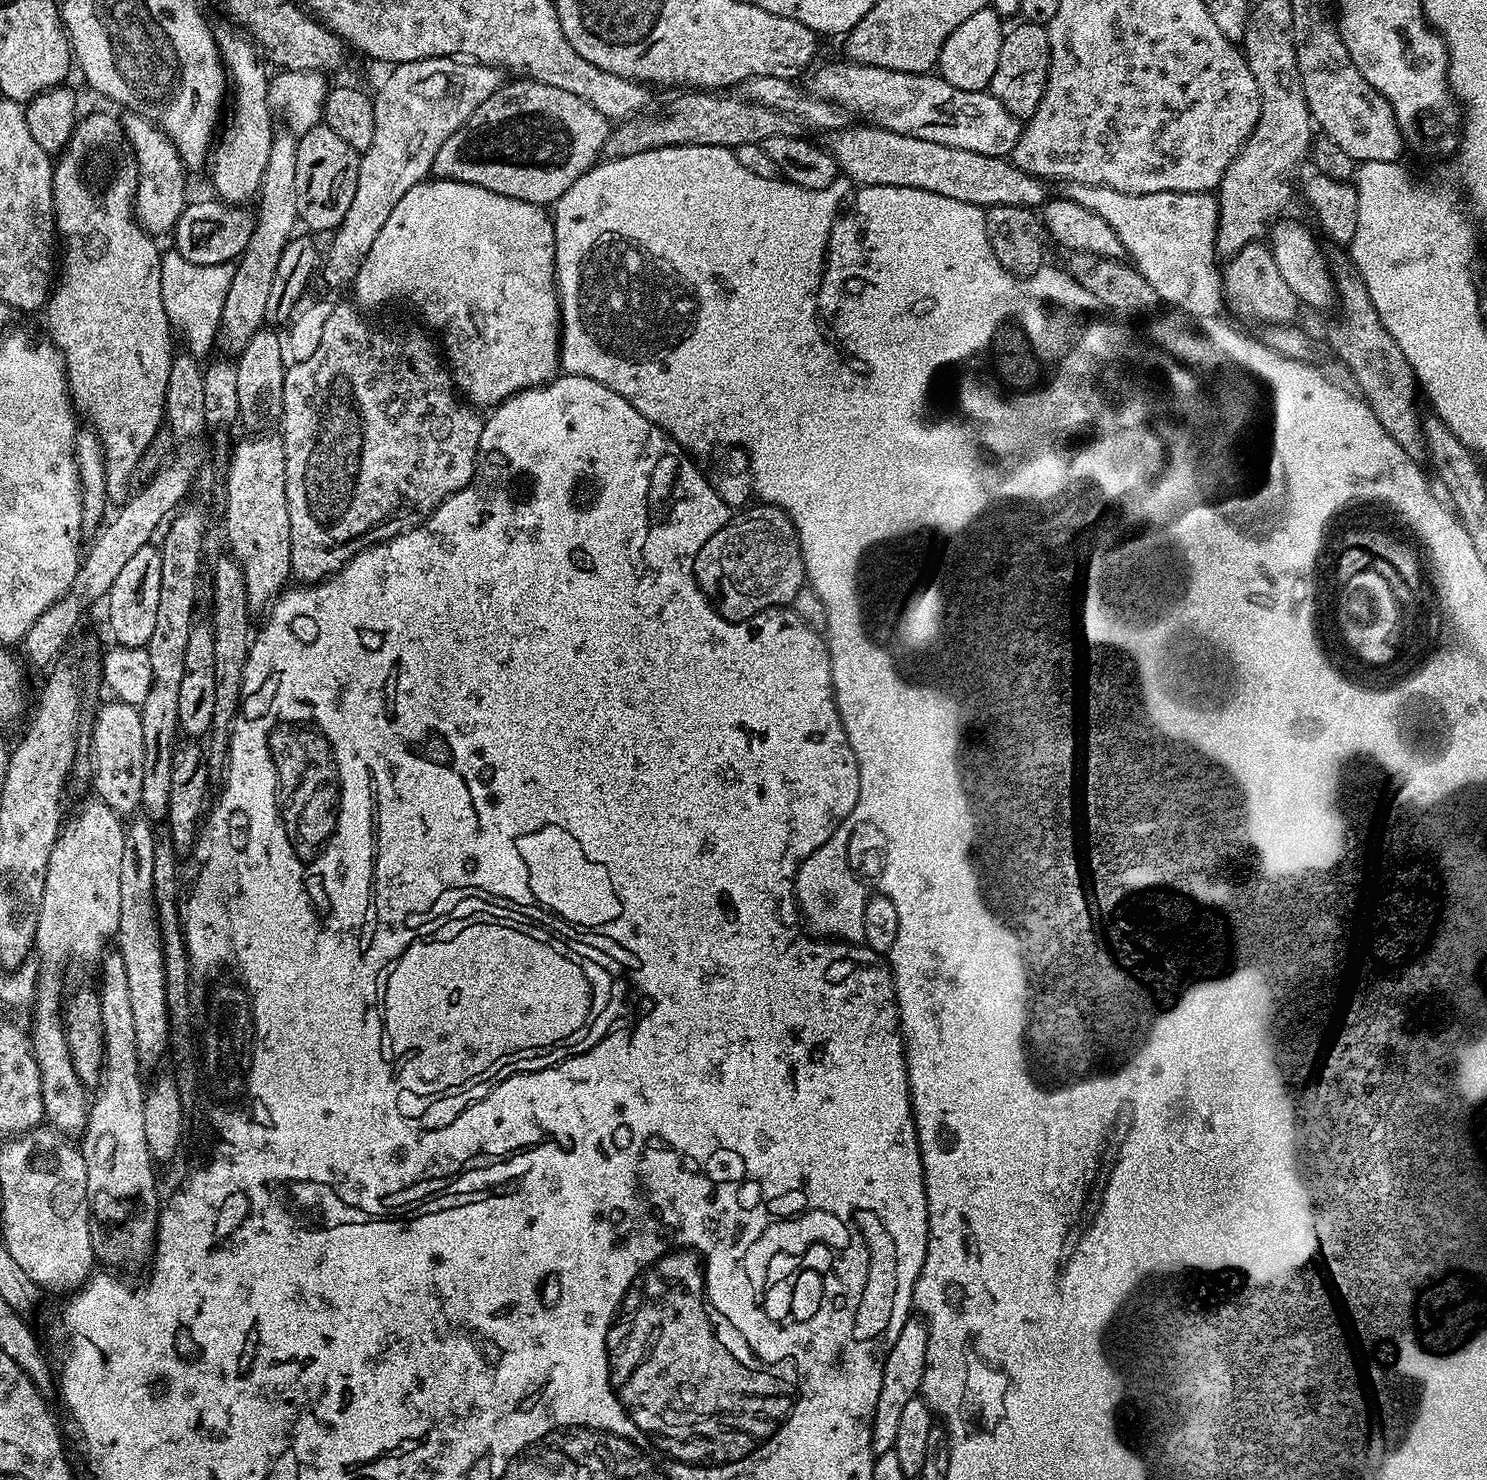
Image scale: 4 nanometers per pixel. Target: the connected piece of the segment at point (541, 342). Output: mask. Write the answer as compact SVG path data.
M429 178L421 184L410 186L410 190L402 194L398 206L390 210L390 218L386 218L386 226L382 226L378 238L374 238L374 246L370 246L358 270L354 281L355 303L364 310L380 308L391 300L397 300L400 304L413 304L424 315L425 322L429 324L427 327L433 333L436 331L440 335L439 343L442 345L447 367L452 374L452 383L461 393L464 391L469 396L465 397L473 405L495 406L503 403L504 400L509 400L516 392L525 392L527 388L539 388L540 385L555 380L558 375L562 331L560 297L556 290L556 225L553 217L549 213L547 216L544 212L547 211L539 204L522 202L518 198L506 198L502 194L494 194L494 190L486 190L482 186L474 186L457 180Z

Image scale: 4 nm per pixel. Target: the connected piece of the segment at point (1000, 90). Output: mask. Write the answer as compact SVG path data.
M1020 22L1017 28L1009 27L1004 33L1002 51L998 53L998 70L994 70L994 78L990 91L1010 114L1014 114L1021 122L1038 110L1038 102L1042 102L1042 94L1046 90L1048 71L1050 70L1050 38L1048 30L1042 24Z

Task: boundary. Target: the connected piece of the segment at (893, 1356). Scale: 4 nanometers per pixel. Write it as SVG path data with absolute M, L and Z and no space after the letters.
M909 1318L886 1358L882 1370L882 1390L878 1390L878 1406L872 1419L872 1451L876 1456L892 1451L894 1438L898 1438L898 1422L902 1418L902 1409L911 1400L917 1399L922 1374L926 1370L927 1341L927 1323L920 1318Z

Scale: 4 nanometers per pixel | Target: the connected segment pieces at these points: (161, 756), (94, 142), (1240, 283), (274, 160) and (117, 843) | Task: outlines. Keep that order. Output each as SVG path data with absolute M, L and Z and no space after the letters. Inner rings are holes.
M184 506L171 517L167 525L168 533L164 541L159 541L160 557L162 558L162 586L158 590L158 614L154 621L154 630L147 644L150 654L150 670L152 681L150 692L138 706L142 718L142 798L140 808L149 821L163 821L168 815L170 806L170 774L174 771L174 754L178 743L180 723L178 722L178 689L182 683L182 670L186 666L186 641L190 639L190 630L194 623L192 611L196 608L196 590L200 586L200 559L204 556L204 535L208 532L208 516L200 508Z
M92 112L81 119L72 132L72 138L63 152L59 153L52 170L54 186L54 214L59 243L62 245L62 263L58 268L58 283L53 287L46 305L48 312L48 332L50 343L64 354L64 373L68 375L68 394L72 398L72 407L98 434L104 447L104 465L106 466L106 490L109 501L123 502L130 495L128 483L144 456L144 451L152 444L160 424L165 423L165 404L167 402L167 383L170 382L170 370L174 350L172 336L174 329L167 318L162 302L162 266L161 249L156 249L157 241L149 236L136 221L136 191L140 181L140 171L136 165L136 154L124 137L124 126L119 119L115 120L108 112Z
M1257 242L1242 246L1238 254L1234 254L1223 265L1222 279L1224 294L1230 305L1230 312L1241 316L1244 320L1257 320L1260 326L1279 326L1295 321L1298 301L1294 290L1286 286L1278 265L1274 262L1274 254L1267 243Z
M287 130L279 131L272 137L270 162L266 162L266 174L262 174L258 193L260 210L256 210L254 214L256 225L250 234L246 250L238 257L233 281L230 282L225 305L222 306L218 344L220 348L222 346L226 351L232 352L228 354L239 354L250 342L250 338L254 338L254 334L265 327L266 301L270 295L270 285L274 282L274 270L278 270L282 250L297 231L299 214L295 197L296 144L297 137Z
M89 798L72 817L63 821L60 836L56 839L56 845L54 850L50 854L50 862L48 863L48 869L46 870L46 886L42 890L42 906L38 910L38 926L36 927L36 942L34 945L35 955L40 955L38 959L38 971L36 973L36 999L34 1001L34 1007L32 1012L32 1028L30 1027L30 1039L32 1042L32 1053L34 1058L38 1062L38 1070L40 1071L40 1077L42 1078L42 1102L44 1103L44 1114L47 1123L51 1127L55 1128L57 1132L63 1132L65 1134L83 1133L84 1125L88 1123L88 1110L90 1107L90 1096L86 1091L84 1084L78 1078L78 1074L74 1070L72 1065L72 1059L68 1053L68 1043L64 1037L64 1021L62 1019L62 997L66 991L65 972L66 967L64 964L68 964L71 960L78 960L74 962L84 962L80 960L93 960L93 962L99 961L103 957L106 949L109 947L110 941L115 937L118 930L118 914L122 910L122 898L120 897L120 888L118 886L118 866L122 866L122 842L124 841L124 829L126 827L125 821L114 810L110 810L110 806L106 806L102 801Z

